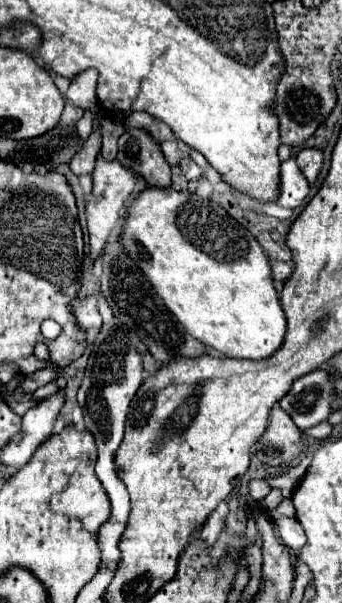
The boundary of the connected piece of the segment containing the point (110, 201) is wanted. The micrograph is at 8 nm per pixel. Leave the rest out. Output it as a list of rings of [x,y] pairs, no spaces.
[[[102,158],[96,160],[92,180],[94,180],[94,186],[92,186],[92,200],[86,204],[86,222],[88,222],[88,234],[90,234],[90,260],[96,260],[100,256],[112,228],[118,226],[128,198],[136,190],[144,190],[146,186],[142,186],[140,178],[136,178],[136,174],[132,174],[128,168],[118,166],[118,160],[106,162]]]

